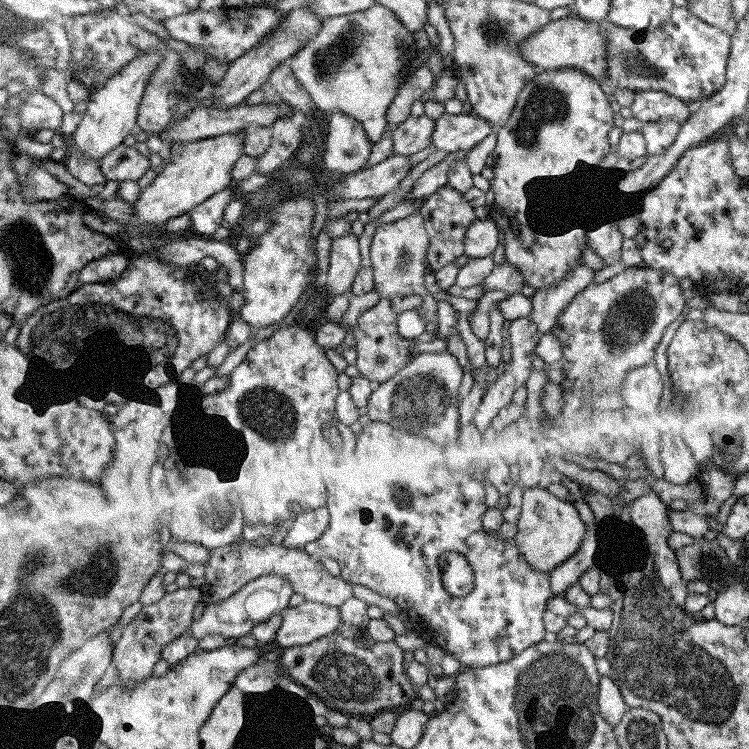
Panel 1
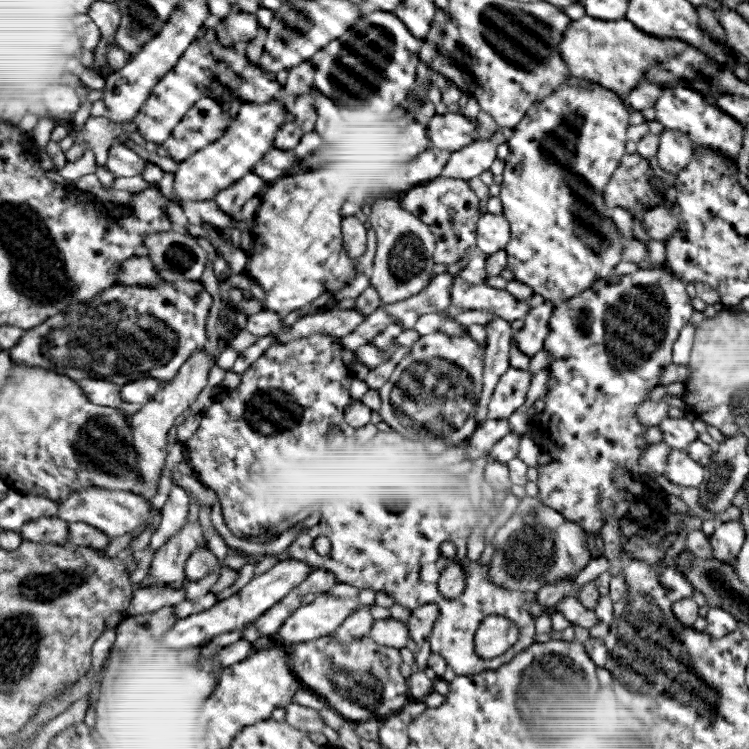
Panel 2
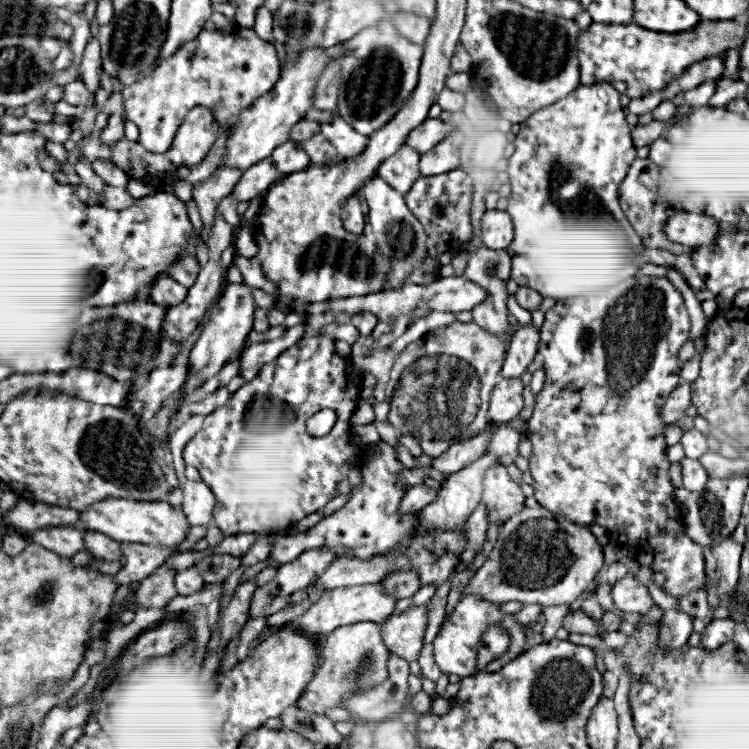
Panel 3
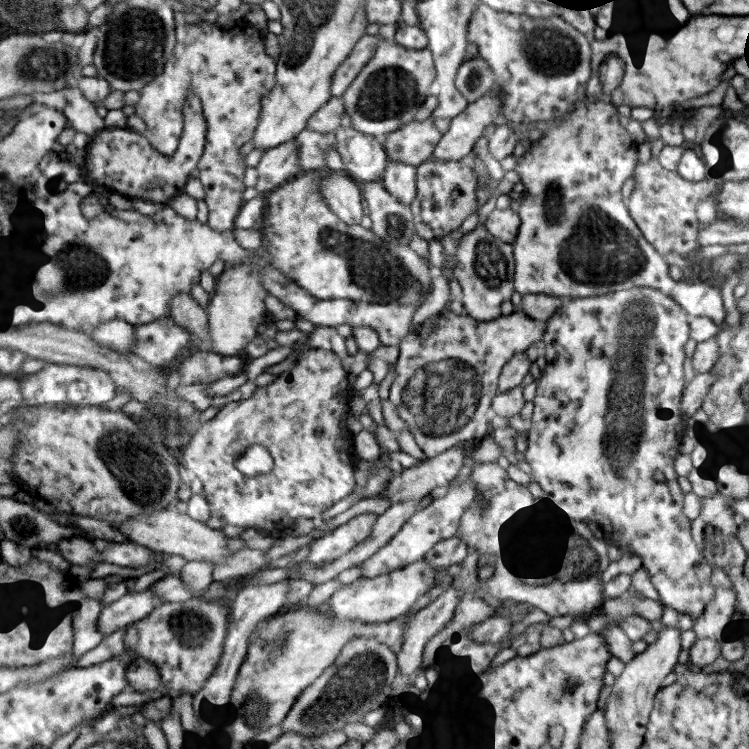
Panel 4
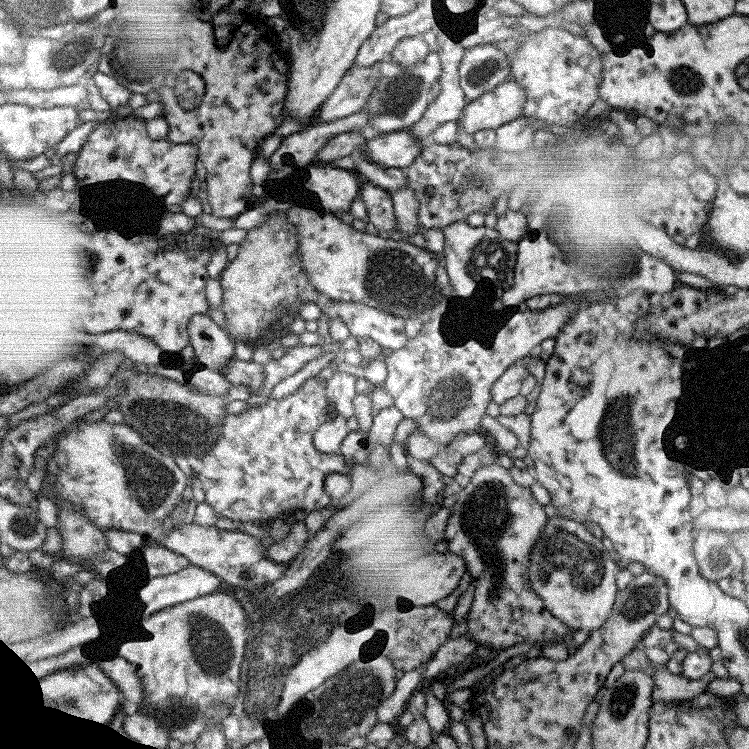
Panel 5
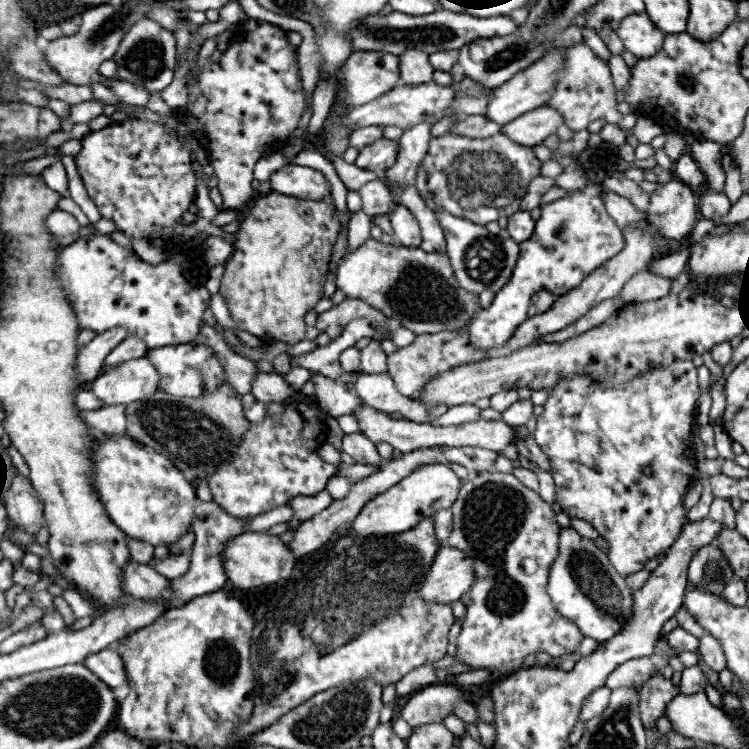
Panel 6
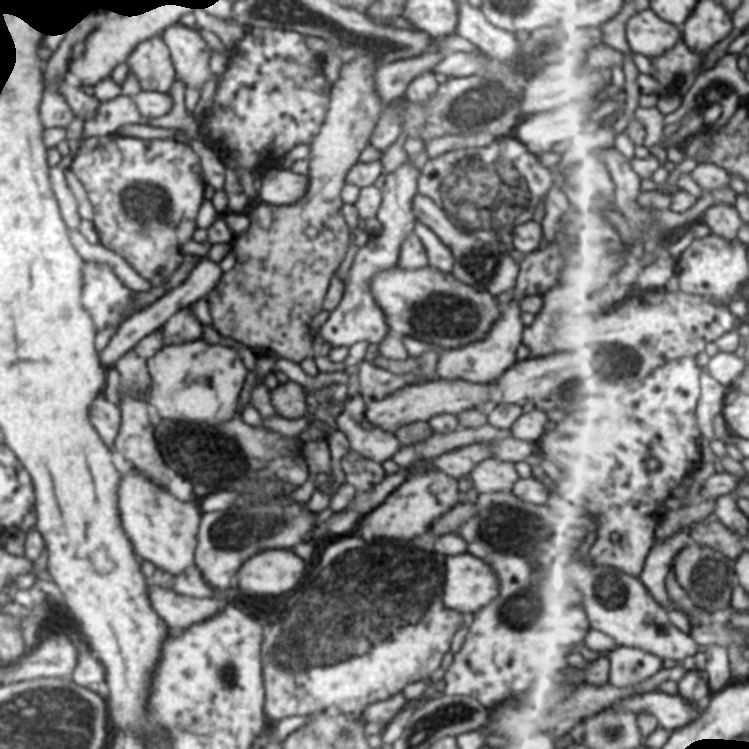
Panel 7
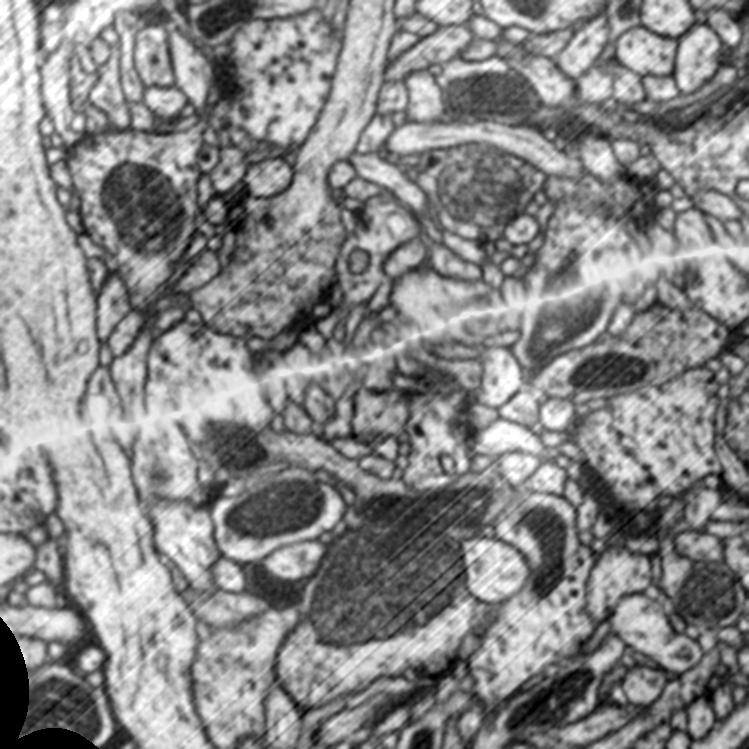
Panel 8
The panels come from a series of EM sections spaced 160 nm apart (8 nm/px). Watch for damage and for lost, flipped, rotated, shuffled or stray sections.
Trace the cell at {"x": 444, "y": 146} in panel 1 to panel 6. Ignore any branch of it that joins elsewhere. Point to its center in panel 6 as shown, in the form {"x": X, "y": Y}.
{"x": 378, "y": 156}

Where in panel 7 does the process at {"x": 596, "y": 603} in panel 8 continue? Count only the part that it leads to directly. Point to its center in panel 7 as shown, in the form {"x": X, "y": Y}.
{"x": 603, "y": 431}

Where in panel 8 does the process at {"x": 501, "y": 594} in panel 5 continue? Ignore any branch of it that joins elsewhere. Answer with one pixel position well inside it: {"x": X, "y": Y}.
{"x": 547, "y": 619}

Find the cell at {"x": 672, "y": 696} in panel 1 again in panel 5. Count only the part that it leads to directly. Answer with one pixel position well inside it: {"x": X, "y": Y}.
{"x": 688, "y": 746}

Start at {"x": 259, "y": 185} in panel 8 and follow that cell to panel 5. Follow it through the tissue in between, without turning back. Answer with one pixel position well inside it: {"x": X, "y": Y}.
{"x": 331, "y": 189}

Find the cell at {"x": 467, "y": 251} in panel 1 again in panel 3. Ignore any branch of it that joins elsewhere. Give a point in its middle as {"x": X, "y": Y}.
{"x": 497, "y": 227}

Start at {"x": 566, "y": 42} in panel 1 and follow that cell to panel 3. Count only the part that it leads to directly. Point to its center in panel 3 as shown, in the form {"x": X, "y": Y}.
{"x": 637, "y": 62}

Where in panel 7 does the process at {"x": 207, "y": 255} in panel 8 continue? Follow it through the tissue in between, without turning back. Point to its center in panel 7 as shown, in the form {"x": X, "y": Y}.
{"x": 207, "y": 275}

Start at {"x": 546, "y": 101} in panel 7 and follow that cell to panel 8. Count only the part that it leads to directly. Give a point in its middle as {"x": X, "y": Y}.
{"x": 581, "y": 53}

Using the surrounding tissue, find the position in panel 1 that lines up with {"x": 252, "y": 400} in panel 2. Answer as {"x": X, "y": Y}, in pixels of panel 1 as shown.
{"x": 244, "y": 401}

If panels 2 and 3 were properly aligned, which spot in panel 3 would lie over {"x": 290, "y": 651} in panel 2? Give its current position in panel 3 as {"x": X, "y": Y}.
{"x": 290, "y": 651}

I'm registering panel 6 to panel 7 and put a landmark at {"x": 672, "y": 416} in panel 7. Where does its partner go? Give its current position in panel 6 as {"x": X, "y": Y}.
{"x": 671, "y": 427}

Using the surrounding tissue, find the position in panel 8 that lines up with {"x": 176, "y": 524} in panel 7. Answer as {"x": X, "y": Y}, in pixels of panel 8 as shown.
{"x": 186, "y": 510}

